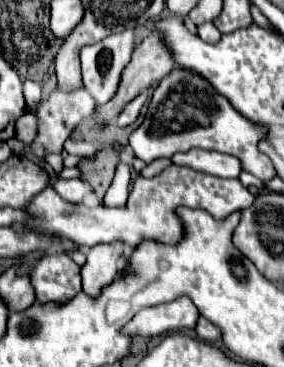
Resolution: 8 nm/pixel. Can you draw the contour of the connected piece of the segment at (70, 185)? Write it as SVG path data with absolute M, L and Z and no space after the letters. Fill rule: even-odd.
M74 178L74 180L56 180L52 184L52 188L66 200L66 202L82 202L82 198L86 194L92 192L90 184L80 180L80 178Z

